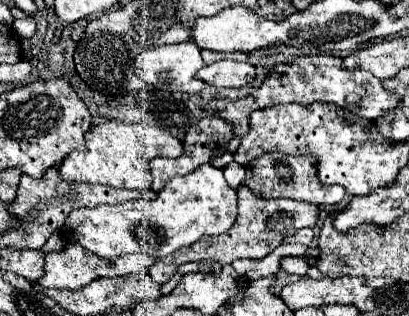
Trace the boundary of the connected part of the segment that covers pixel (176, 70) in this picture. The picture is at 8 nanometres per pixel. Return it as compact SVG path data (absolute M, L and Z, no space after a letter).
M191 41L185 43L177 43L177 45L161 45L161 47L153 47L143 51L137 59L135 59L135 73L137 77L141 77L145 83L163 89L163 91L180 92L180 93L196 93L203 87L203 81L197 79L197 71L203 67L203 59L199 53L199 47Z

